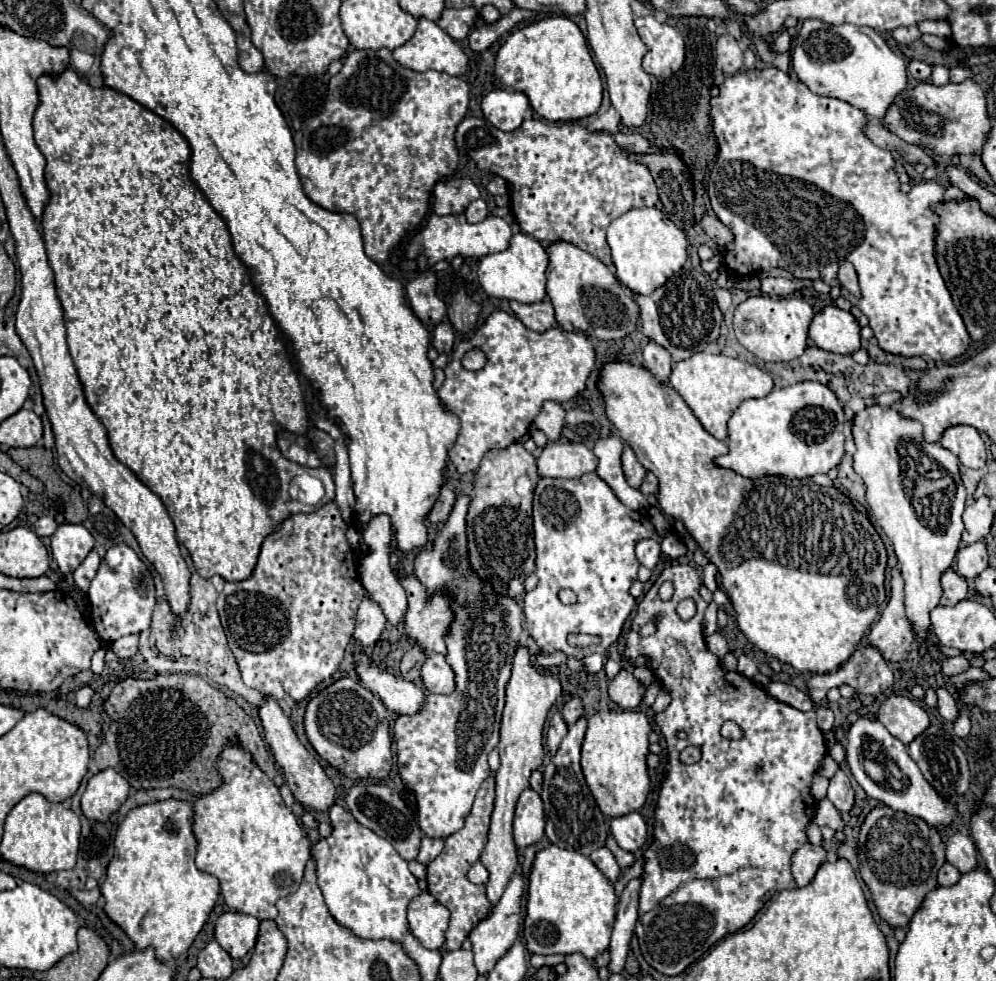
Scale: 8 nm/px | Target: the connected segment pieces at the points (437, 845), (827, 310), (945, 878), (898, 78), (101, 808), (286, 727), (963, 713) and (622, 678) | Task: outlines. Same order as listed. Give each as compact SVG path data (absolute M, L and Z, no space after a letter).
M422 837L422 843L420 843L420 853L416 857L416 861L420 861L422 865L428 865L434 857L440 855L444 847L444 839L432 839L432 837Z
M836 305L824 307L814 315L808 337L816 347L830 353L852 355L860 349L860 327L852 313L838 309Z
M944 863L942 867L940 867L940 873L936 875L936 879L938 879L938 885L954 885L958 879L960 879L960 871L954 867L954 865L950 865L950 863Z
M814 19L804 21L792 51L792 67L812 93L842 99L862 109L870 119L882 119L894 97L906 87L904 59L876 31L848 23L832 27Z
M104 769L90 777L82 793L82 813L92 821L108 821L130 793L128 781L114 769Z
M264 697L264 703L258 707L258 717L262 721L262 729L264 729L264 737L270 745L270 751L276 759L276 765L282 769L284 779L290 787L290 791L294 793L294 797L302 803L308 805L316 811L328 811L334 805L334 785L332 781L326 777L322 765L318 763L318 759L314 755L310 755L310 751L300 743L300 739L296 737L294 729L292 729L292 721L288 715L284 715L282 707L278 705L278 701L274 697Z
M966 709L958 711L958 717L954 721L954 733L957 737L965 738L969 735L971 725L969 725L969 716Z
M622 669L608 685L608 695L610 699L620 705L622 709L636 709L642 701L644 685L634 679L634 675L626 669Z

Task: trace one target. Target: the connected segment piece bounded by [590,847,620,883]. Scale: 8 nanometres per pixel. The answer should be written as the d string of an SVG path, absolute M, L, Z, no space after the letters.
M602 847L602 849L596 849L592 855L590 855L592 863L604 873L604 877L610 881L610 883L616 883L618 875L620 875L620 867L614 859L614 855L610 853L610 849Z

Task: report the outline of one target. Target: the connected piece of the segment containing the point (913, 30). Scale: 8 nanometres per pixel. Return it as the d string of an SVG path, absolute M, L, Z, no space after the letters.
M898 27L892 31L892 39L898 45L910 45L914 41L918 41L922 37L922 33L918 31L918 27Z

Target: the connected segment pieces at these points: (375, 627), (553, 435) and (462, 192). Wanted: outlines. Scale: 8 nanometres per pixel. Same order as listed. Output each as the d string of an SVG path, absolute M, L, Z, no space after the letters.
M364 597L360 607L358 607L358 615L356 615L356 631L354 631L354 639L366 647L366 645L374 645L382 633L386 625L386 615L382 611L382 607L370 599Z
M548 401L548 403L544 403L542 411L534 419L534 427L540 429L540 431L544 431L544 435L550 441L558 441L560 433L562 433L562 427L564 427L564 413L566 411L562 409L560 403Z
M450 179L440 181L434 187L434 213L438 215L450 215L450 213L464 213L466 207L480 197L478 187L472 183L472 179Z

